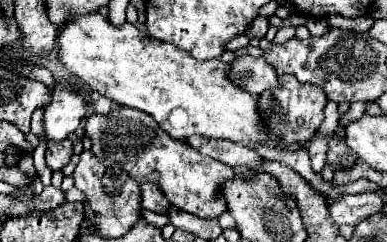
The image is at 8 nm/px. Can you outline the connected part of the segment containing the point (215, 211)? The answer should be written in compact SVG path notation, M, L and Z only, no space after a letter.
M118 106L108 116L92 114L84 118L84 134L92 142L92 154L106 166L126 172L138 184L154 182L170 204L200 218L218 218L226 202L218 194L220 184L232 176L232 168L194 150L186 140L176 140L158 122L142 110Z

